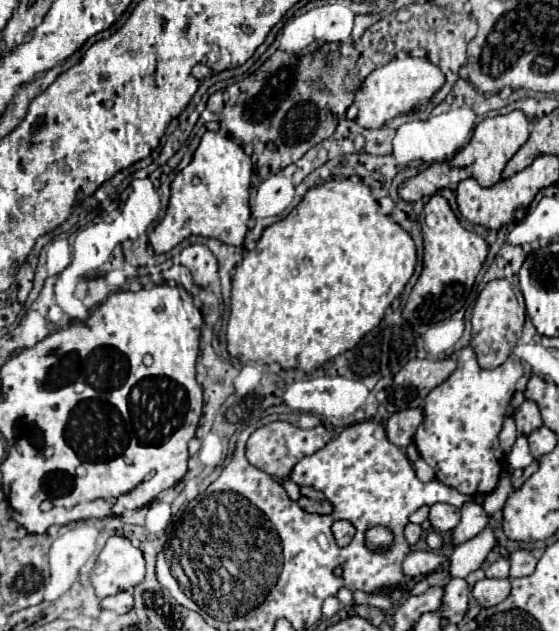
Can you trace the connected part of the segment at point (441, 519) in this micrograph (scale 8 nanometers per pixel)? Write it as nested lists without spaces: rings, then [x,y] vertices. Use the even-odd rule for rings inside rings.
[[[443,503],[441,505],[433,505],[431,511],[429,511],[431,525],[441,533],[453,531],[459,525],[459,519],[461,519],[461,511],[451,507],[451,505],[447,505],[447,503],[445,505]]]

